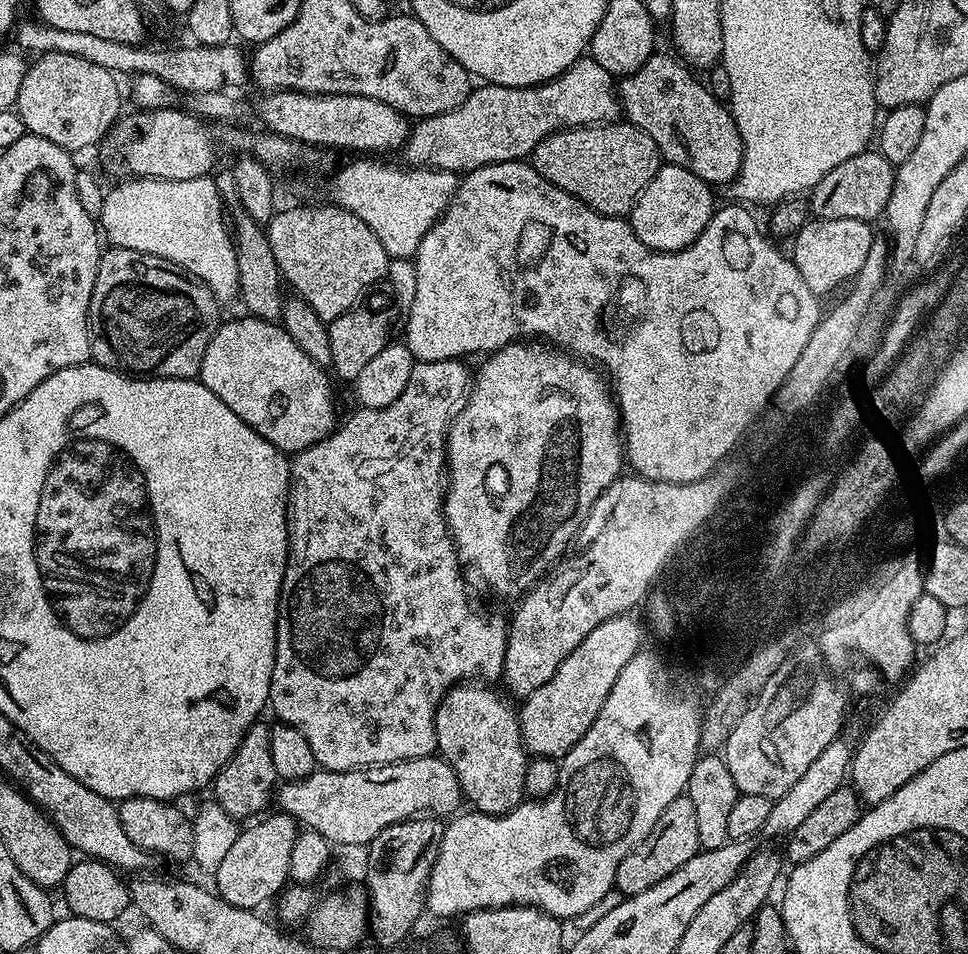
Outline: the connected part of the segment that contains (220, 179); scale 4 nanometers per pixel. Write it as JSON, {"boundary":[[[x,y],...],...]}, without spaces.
{"boundary":[[[230,170],[219,172],[215,173],[214,179],[216,189],[220,191],[220,203],[224,205],[225,213],[230,217],[230,228],[234,233],[240,283],[239,303],[244,303],[243,311],[247,315],[257,316],[260,320],[279,321],[280,311],[286,299],[286,290],[282,285],[278,262],[270,250],[265,225],[250,218],[250,214],[246,214],[246,206],[242,206],[241,200],[238,199],[238,186],[234,186],[234,174]]]}

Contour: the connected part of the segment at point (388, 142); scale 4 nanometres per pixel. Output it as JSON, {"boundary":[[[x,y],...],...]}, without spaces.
{"boundary":[[[264,92],[261,100],[254,104],[254,112],[260,115],[265,129],[276,132],[291,140],[303,144],[313,144],[316,147],[337,150],[345,148],[348,154],[380,154],[376,152],[392,152],[401,147],[408,139],[410,131],[409,117],[394,110],[394,106],[386,106],[386,102],[378,102],[374,98],[355,96],[354,94],[310,94],[309,92]]]}

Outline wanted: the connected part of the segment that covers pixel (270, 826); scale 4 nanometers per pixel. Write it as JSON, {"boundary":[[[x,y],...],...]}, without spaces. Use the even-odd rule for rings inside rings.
{"boundary":[[[277,811],[275,815],[265,815],[249,823],[245,827],[249,828],[237,835],[234,846],[230,846],[226,858],[222,858],[222,866],[218,866],[214,874],[215,891],[226,902],[230,902],[230,906],[259,909],[259,904],[266,903],[271,896],[272,899],[279,897],[289,883],[290,853],[294,850],[298,825],[294,817],[284,812]]]}

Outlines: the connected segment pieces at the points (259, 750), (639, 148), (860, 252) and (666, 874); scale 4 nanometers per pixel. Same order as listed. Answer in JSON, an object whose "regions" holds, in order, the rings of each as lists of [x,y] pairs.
{"regions":[[[[264,722],[252,724],[250,730],[246,730],[238,750],[234,750],[230,762],[226,762],[226,766],[222,766],[222,770],[215,778],[215,804],[222,806],[222,810],[226,810],[226,814],[230,814],[237,822],[248,822],[259,817],[265,811],[263,808],[271,800],[273,803],[274,793],[278,788],[278,777],[274,770],[270,750],[271,733],[272,729],[267,723],[265,725]]],[[[613,122],[610,124],[594,124],[586,128],[566,128],[563,132],[550,134],[545,140],[536,144],[536,149],[532,151],[530,157],[530,163],[534,171],[538,174],[542,174],[542,178],[546,178],[546,182],[550,182],[554,186],[566,190],[566,194],[578,198],[583,204],[594,209],[594,211],[600,212],[604,216],[618,216],[624,218],[631,213],[632,207],[636,205],[636,200],[642,194],[642,190],[646,190],[650,178],[654,178],[654,174],[658,174],[662,163],[662,157],[658,146],[654,142],[654,138],[650,138],[650,134],[646,134],[641,128],[635,128],[635,126],[627,122]]],[[[854,218],[809,219],[791,241],[790,259],[796,265],[798,274],[802,274],[802,282],[806,282],[806,286],[817,294],[832,292],[839,284],[847,285],[856,277],[858,270],[862,270],[866,254],[870,254],[874,239],[872,228],[869,221]]],[[[687,794],[674,798],[666,810],[662,810],[662,818],[654,822],[654,830],[646,834],[646,838],[622,862],[618,862],[615,891],[621,897],[627,898],[634,894],[642,894],[642,890],[650,890],[650,886],[662,882],[662,878],[670,878],[678,866],[686,866],[690,858],[694,858],[701,851],[698,842],[698,825],[694,815],[694,802],[690,802]]]]}

